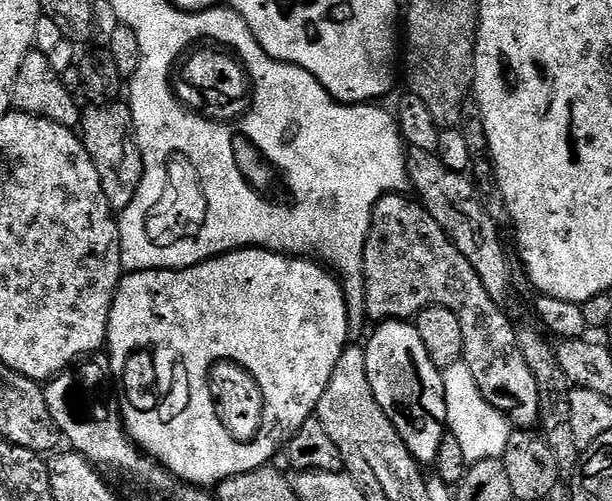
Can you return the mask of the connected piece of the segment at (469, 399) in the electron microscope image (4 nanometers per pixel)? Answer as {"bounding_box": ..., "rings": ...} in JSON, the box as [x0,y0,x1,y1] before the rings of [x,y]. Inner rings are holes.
{"bounding_box":[442,361,514,465],"rings":[[[463,361],[443,368],[442,374],[444,376],[446,413],[448,414],[446,427],[462,445],[466,463],[471,465],[478,461],[501,458],[506,449],[506,441],[510,441],[514,430],[512,424],[508,422],[508,418],[498,409],[494,409],[494,405],[490,405],[490,401],[486,401],[486,397],[482,397],[478,385],[474,385],[474,377],[470,373],[470,369]]]}

